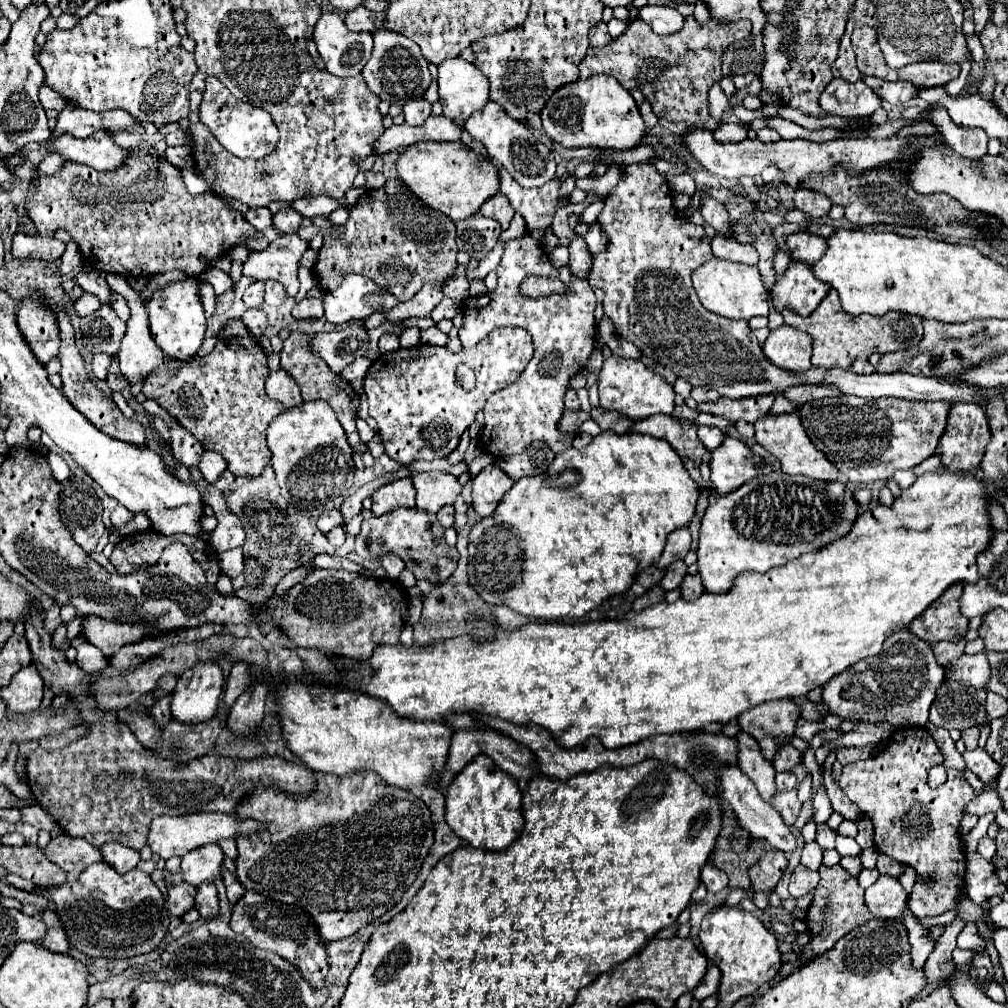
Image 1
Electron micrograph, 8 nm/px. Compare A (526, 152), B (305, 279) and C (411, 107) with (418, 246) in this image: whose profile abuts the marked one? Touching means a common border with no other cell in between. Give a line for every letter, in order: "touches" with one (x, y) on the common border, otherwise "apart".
A: apart
B: touches (313, 277)
C: apart

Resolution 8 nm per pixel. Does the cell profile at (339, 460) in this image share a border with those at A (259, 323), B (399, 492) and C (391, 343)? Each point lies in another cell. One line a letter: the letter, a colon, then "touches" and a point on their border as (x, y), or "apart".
A: apart
B: apart
C: apart

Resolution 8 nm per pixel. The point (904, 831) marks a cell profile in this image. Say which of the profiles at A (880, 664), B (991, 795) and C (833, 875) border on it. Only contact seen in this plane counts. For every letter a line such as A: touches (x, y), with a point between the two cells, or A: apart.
A: touches (909, 726)
B: touches (968, 803)
C: apart

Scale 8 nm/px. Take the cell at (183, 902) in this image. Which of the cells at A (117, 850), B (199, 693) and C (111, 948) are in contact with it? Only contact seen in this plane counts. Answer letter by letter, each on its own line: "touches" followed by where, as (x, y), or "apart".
A: apart
B: apart
C: touches (165, 905)

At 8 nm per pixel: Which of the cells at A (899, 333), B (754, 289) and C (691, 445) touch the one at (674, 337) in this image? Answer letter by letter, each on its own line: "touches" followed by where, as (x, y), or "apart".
A: touches (830, 369)
B: touches (702, 304)
C: apart

